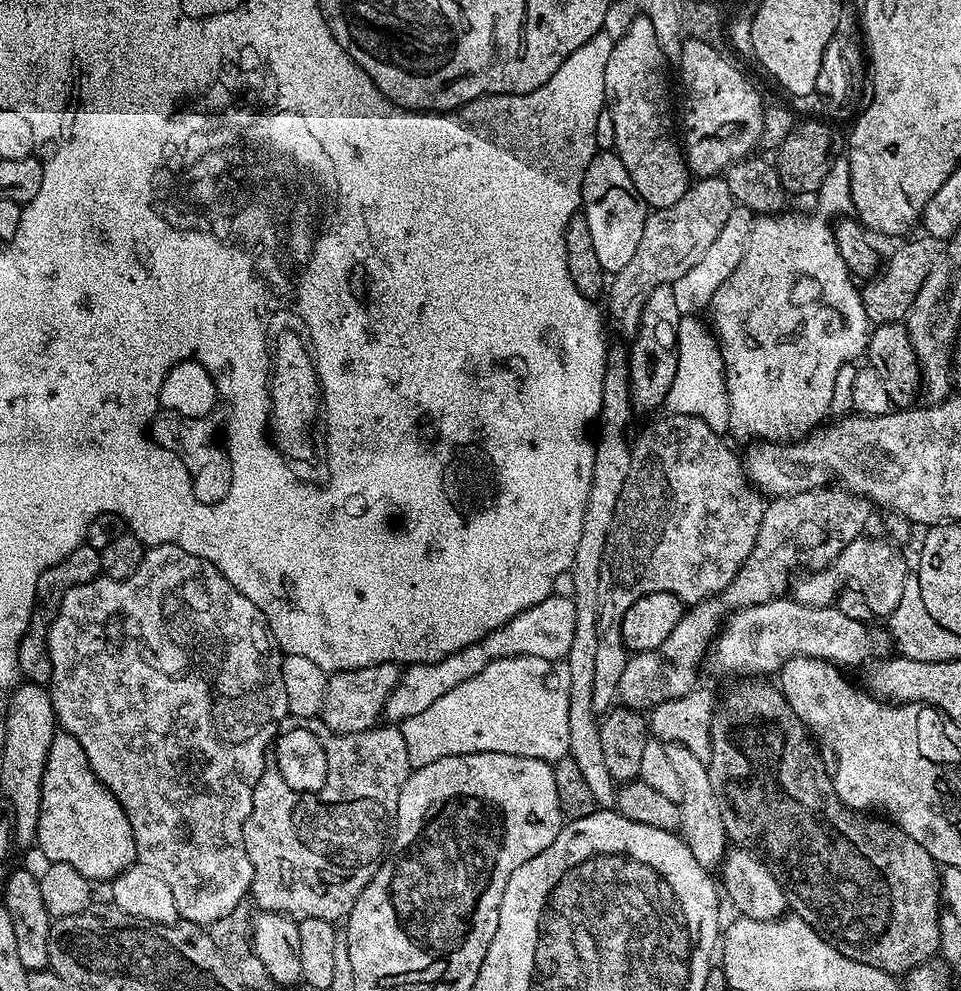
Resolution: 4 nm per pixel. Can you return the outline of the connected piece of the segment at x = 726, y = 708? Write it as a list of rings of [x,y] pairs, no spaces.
[[[744,678],[728,692],[728,697],[722,700],[722,706],[717,707],[712,714],[712,758],[707,761],[710,774],[710,786],[714,786],[716,801],[722,814],[724,829],[729,841],[735,847],[746,848],[755,852],[764,864],[778,878],[788,897],[789,909],[802,919],[821,936],[832,942],[839,942],[847,946],[843,949],[846,958],[854,958],[854,962],[866,962],[866,966],[878,966],[878,970],[886,970],[893,974],[907,974],[912,968],[920,964],[927,964],[940,951],[940,935],[938,934],[938,918],[942,911],[942,897],[940,895],[941,865],[936,863],[930,854],[926,854],[923,846],[918,846],[910,834],[893,824],[887,818],[873,818],[871,815],[858,812],[855,808],[847,808],[838,798],[832,785],[830,774],[820,757],[820,750],[816,747],[804,723],[790,710],[784,693],[775,683],[767,684],[764,678]]]

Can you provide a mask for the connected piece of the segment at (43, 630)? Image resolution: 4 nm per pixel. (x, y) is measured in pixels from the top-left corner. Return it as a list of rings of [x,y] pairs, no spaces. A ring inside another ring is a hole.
[[[85,542],[79,544],[74,550],[70,550],[70,554],[62,558],[62,562],[50,566],[50,570],[46,570],[42,578],[38,578],[36,607],[32,609],[32,617],[26,626],[26,634],[22,634],[22,642],[18,642],[18,667],[21,677],[27,683],[51,685],[52,663],[48,649],[48,631],[53,618],[56,617],[56,609],[60,607],[66,590],[74,590],[74,586],[82,586],[100,575],[100,549]]]

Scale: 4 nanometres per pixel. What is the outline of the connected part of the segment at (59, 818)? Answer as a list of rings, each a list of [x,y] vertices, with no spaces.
[[[57,731],[42,774],[36,844],[45,861],[74,866],[78,874],[93,882],[111,882],[137,863],[134,830],[118,798],[87,766],[86,750],[78,746],[78,738]]]

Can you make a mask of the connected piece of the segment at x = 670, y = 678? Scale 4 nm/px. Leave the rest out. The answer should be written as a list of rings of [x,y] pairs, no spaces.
[[[829,486],[789,496],[769,499],[764,505],[762,526],[750,558],[738,570],[734,582],[711,600],[691,605],[682,622],[668,632],[659,650],[629,655],[622,682],[618,682],[618,700],[625,708],[651,710],[663,700],[684,696],[697,687],[696,664],[705,663],[726,617],[742,608],[758,606],[783,597],[793,583],[792,571],[801,564],[804,570],[826,568],[850,546],[865,535],[868,519],[874,511],[865,496],[846,488]]]

